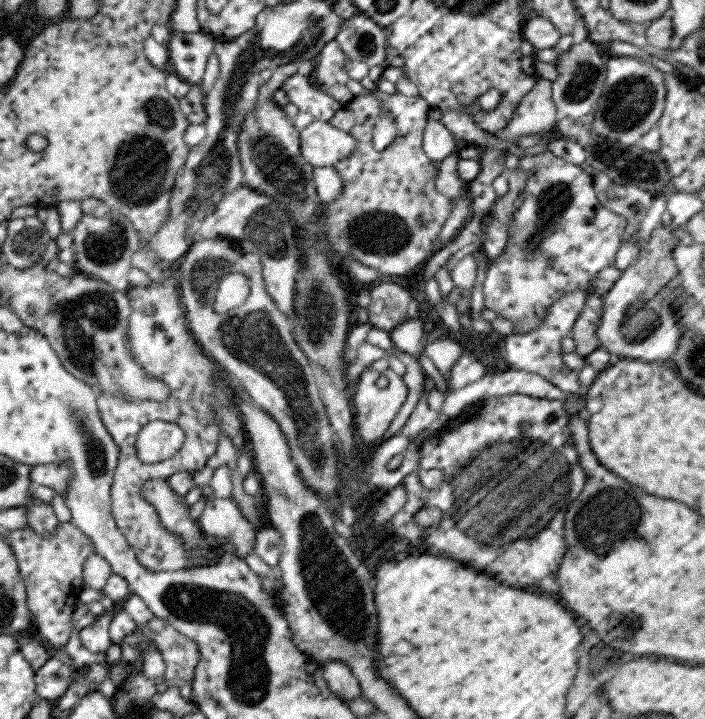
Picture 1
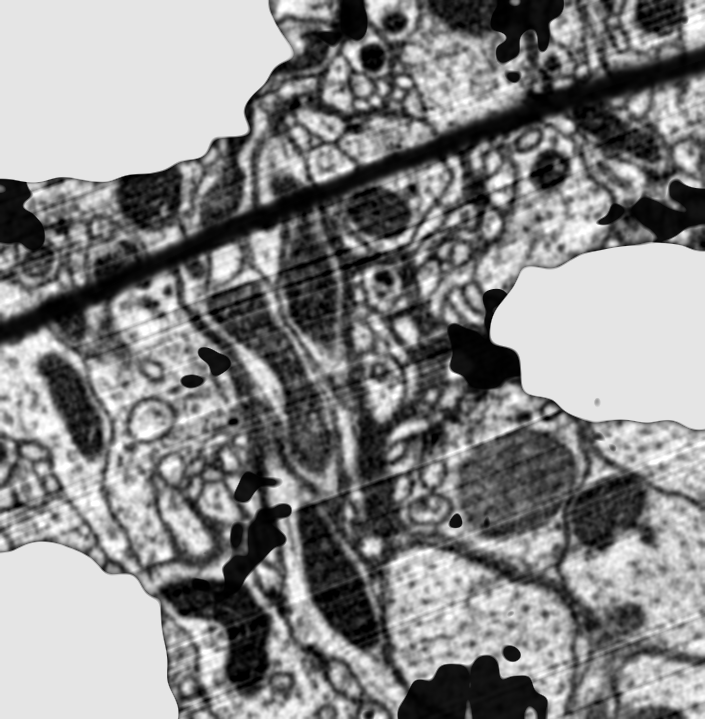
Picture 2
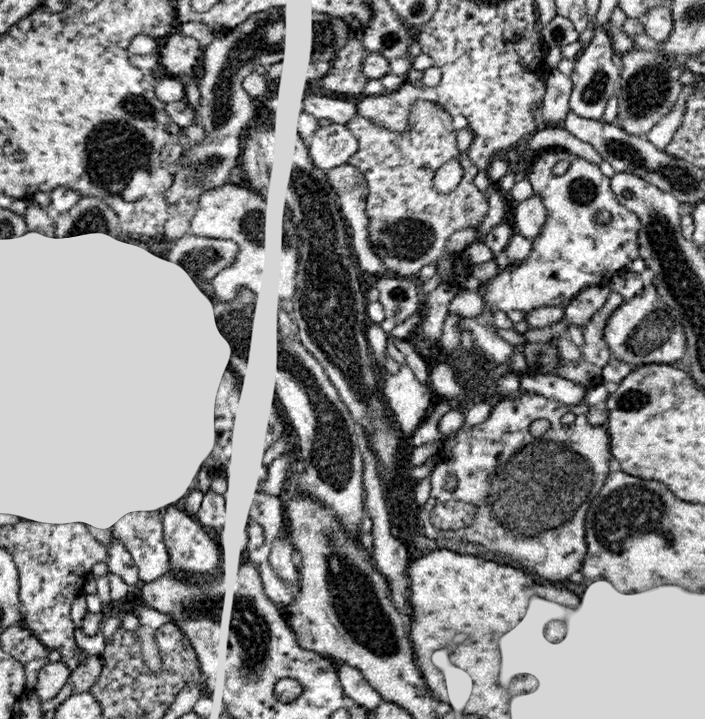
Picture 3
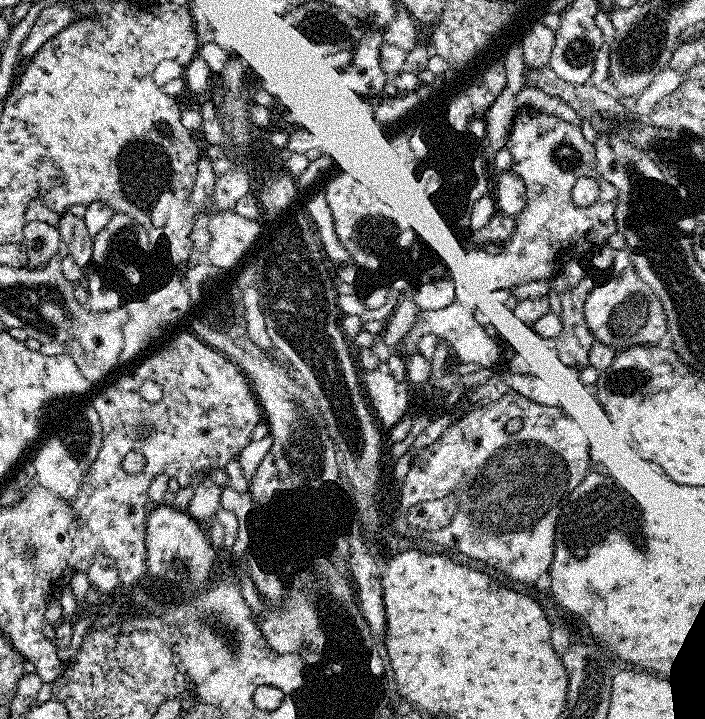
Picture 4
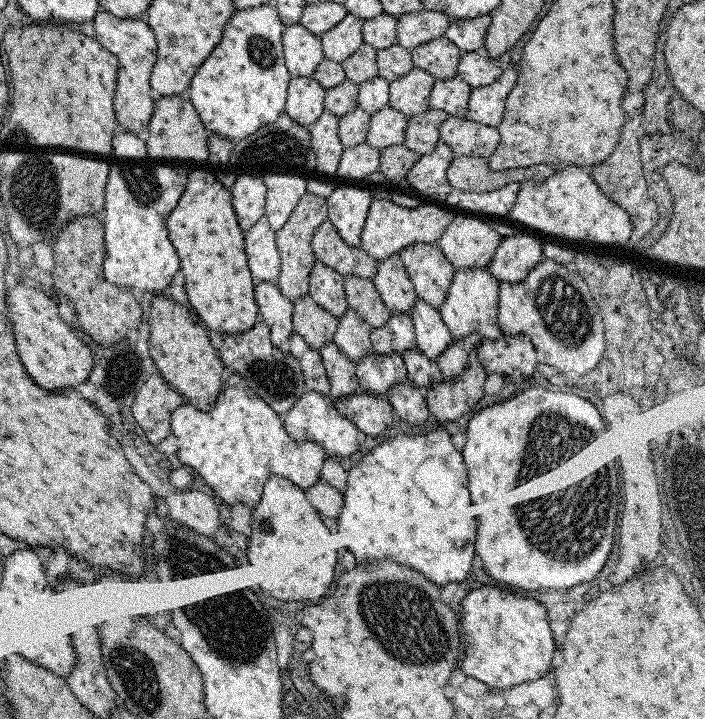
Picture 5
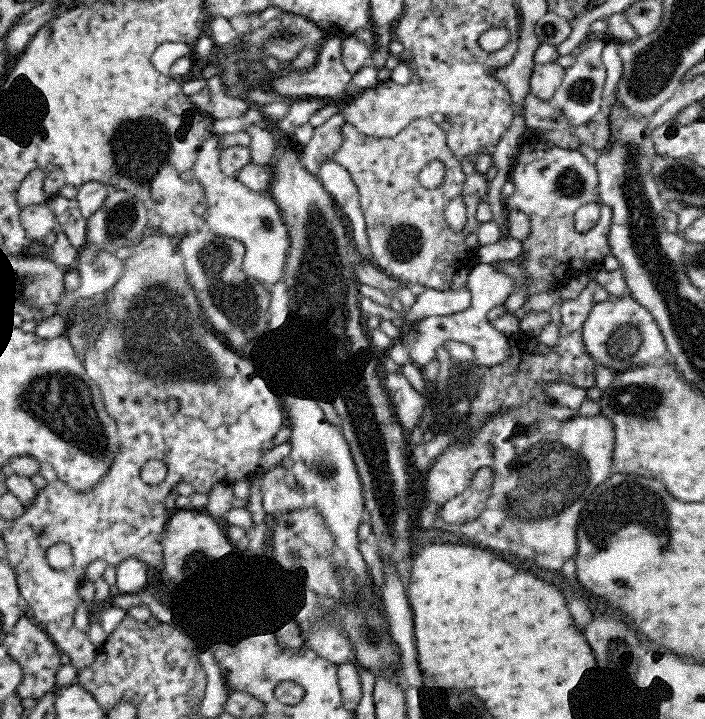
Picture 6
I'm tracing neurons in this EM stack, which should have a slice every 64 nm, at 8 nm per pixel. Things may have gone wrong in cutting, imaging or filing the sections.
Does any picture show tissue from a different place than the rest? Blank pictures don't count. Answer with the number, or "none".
5

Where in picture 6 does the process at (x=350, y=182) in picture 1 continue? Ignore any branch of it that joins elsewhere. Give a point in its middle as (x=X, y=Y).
(x=408, y=239)

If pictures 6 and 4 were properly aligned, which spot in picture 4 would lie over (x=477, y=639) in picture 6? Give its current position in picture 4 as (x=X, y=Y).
(x=455, y=648)

